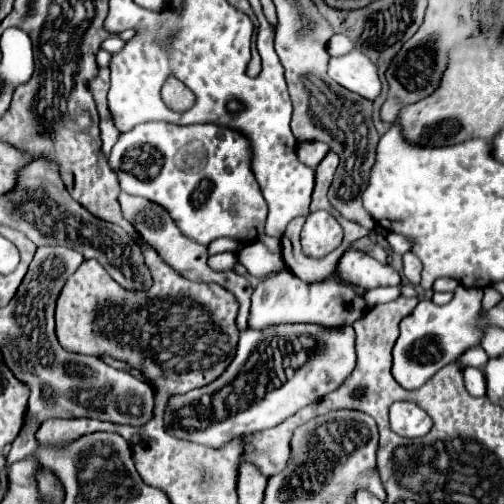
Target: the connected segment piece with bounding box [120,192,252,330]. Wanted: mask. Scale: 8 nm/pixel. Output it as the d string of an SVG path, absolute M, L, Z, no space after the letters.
M124 192L120 194L120 206L122 206L124 218L138 230L138 234L142 236L142 240L148 242L184 278L196 280L196 282L218 282L226 290L230 290L238 298L238 302L240 302L238 328L246 330L246 326L248 326L248 312L250 312L250 296L252 296L252 286L250 286L250 282L248 282L246 276L240 276L240 274L236 274L232 270L230 272L216 272L216 270L212 270L208 266L208 246L202 246L202 244L190 240L188 236L184 236L180 232L180 228L174 224L174 220L170 218L170 214L162 206L158 206L158 204L146 200L146 198L130 196L130 194L124 194Z

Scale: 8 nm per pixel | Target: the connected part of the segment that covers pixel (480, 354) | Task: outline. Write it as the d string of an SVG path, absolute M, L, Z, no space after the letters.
M474 348L474 350L468 350L468 352L460 358L460 362L464 362L466 366L476 366L476 368L480 368L480 366L484 366L484 364L488 362L488 356L486 356L486 352L484 352L482 348Z

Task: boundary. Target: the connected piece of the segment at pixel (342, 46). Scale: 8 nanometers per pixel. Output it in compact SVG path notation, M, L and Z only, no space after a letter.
M336 34L336 36L328 42L328 52L330 52L330 56L342 56L342 54L348 54L350 50L354 50L354 44L350 42L350 38L344 38L344 34Z

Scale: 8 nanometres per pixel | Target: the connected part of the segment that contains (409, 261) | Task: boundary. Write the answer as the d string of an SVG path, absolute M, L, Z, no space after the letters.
M412 252L404 254L404 276L406 276L414 286L420 284L420 272L422 272L422 262L418 260L418 256L412 254Z

